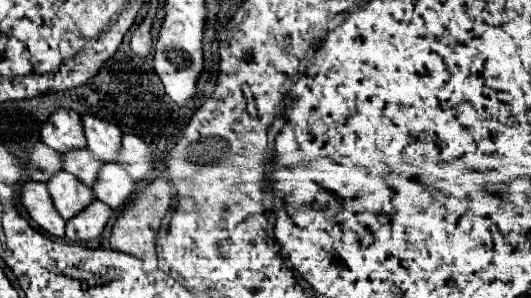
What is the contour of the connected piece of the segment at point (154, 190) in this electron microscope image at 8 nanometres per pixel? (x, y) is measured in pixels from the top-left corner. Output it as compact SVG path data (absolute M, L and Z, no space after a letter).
M164 177L154 179L144 191L140 191L136 195L136 199L116 219L116 223L112 227L112 237L110 237L112 249L140 257L146 273L156 271L156 267L158 267L158 263L156 263L156 237L158 237L158 229L160 229L162 219L168 213L170 205L172 205L172 191L170 191L168 181Z

